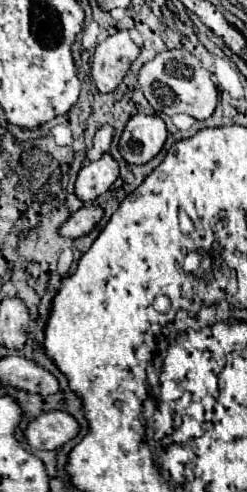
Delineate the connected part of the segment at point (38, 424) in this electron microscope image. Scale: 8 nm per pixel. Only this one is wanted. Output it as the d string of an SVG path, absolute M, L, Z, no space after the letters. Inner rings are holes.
M57 410L33 418L25 428L25 440L35 450L55 450L75 438L77 432L77 420L71 414Z

